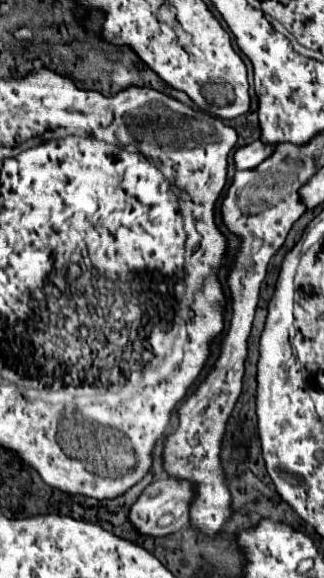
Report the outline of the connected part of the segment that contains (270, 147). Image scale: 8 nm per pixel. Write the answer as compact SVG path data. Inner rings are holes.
M255 140L247 146L241 146L235 152L235 166L237 170L247 170L247 168L255 168L259 166L265 158L269 158L275 152L277 144L265 144L261 140Z

